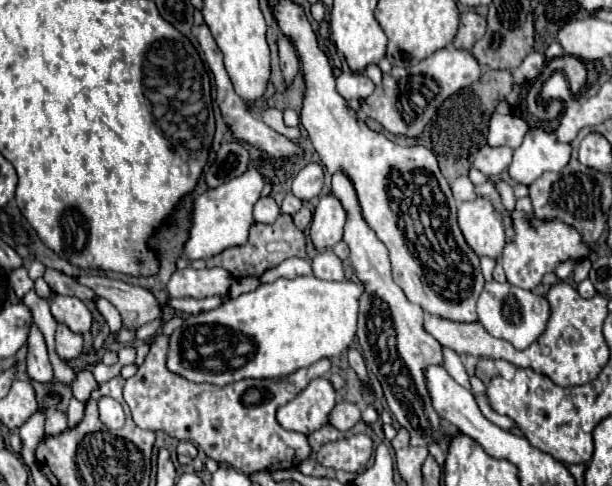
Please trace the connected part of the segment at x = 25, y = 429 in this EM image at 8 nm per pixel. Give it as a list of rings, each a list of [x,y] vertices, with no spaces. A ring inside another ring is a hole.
[[[35,412],[21,428],[19,428],[19,438],[21,438],[21,460],[25,466],[33,466],[35,464],[35,448],[37,444],[45,438],[43,434],[43,414]]]

